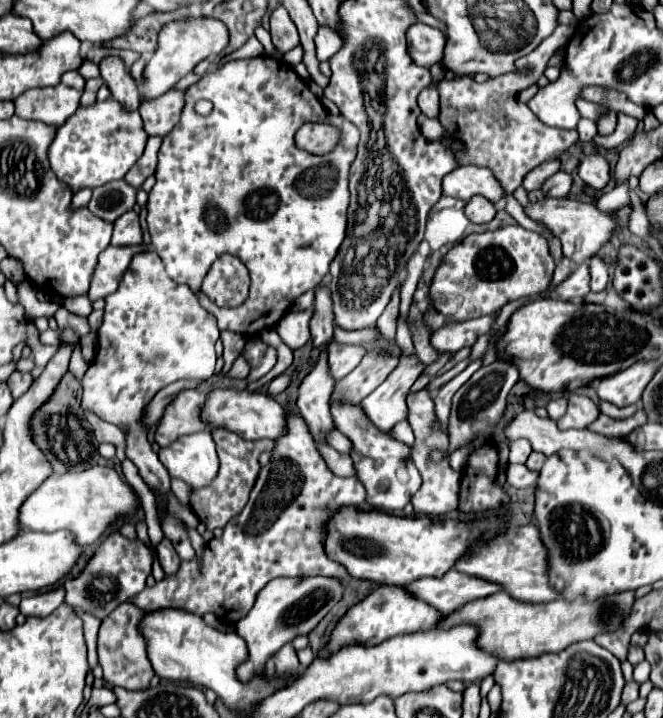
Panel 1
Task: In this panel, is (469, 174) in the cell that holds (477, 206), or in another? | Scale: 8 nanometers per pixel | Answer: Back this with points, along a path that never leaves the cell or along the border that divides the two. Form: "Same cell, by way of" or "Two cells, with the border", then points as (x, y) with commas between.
Two cells, with the border (466, 203), (473, 196), (479, 195), (484, 196), (487, 200), (489, 200), (489, 202), (493, 202), (493, 204), (496, 205)

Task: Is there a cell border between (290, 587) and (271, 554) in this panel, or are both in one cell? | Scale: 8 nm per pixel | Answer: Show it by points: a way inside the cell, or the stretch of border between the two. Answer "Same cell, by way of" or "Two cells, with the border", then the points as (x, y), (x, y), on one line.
Two cells, with the border (235, 626), (241, 618), (244, 618), (251, 611), (251, 608), (255, 605), (258, 593), (275, 578), (281, 576), (328, 576), (338, 578), (346, 583)

